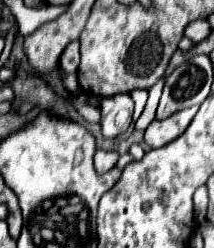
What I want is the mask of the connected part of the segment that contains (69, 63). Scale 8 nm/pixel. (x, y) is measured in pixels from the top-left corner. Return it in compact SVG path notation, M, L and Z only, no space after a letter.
M73 40L65 50L59 59L59 67L61 72L73 73L77 72L77 66L79 66L79 42Z

